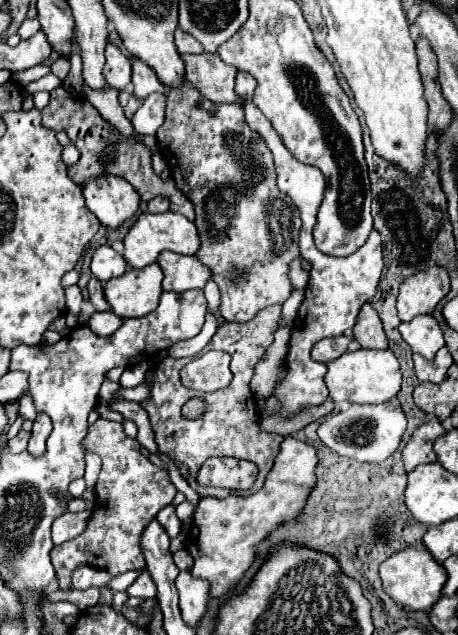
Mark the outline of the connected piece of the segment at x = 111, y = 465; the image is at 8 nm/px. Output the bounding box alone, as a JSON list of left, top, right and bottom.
[50,417,176,591]

